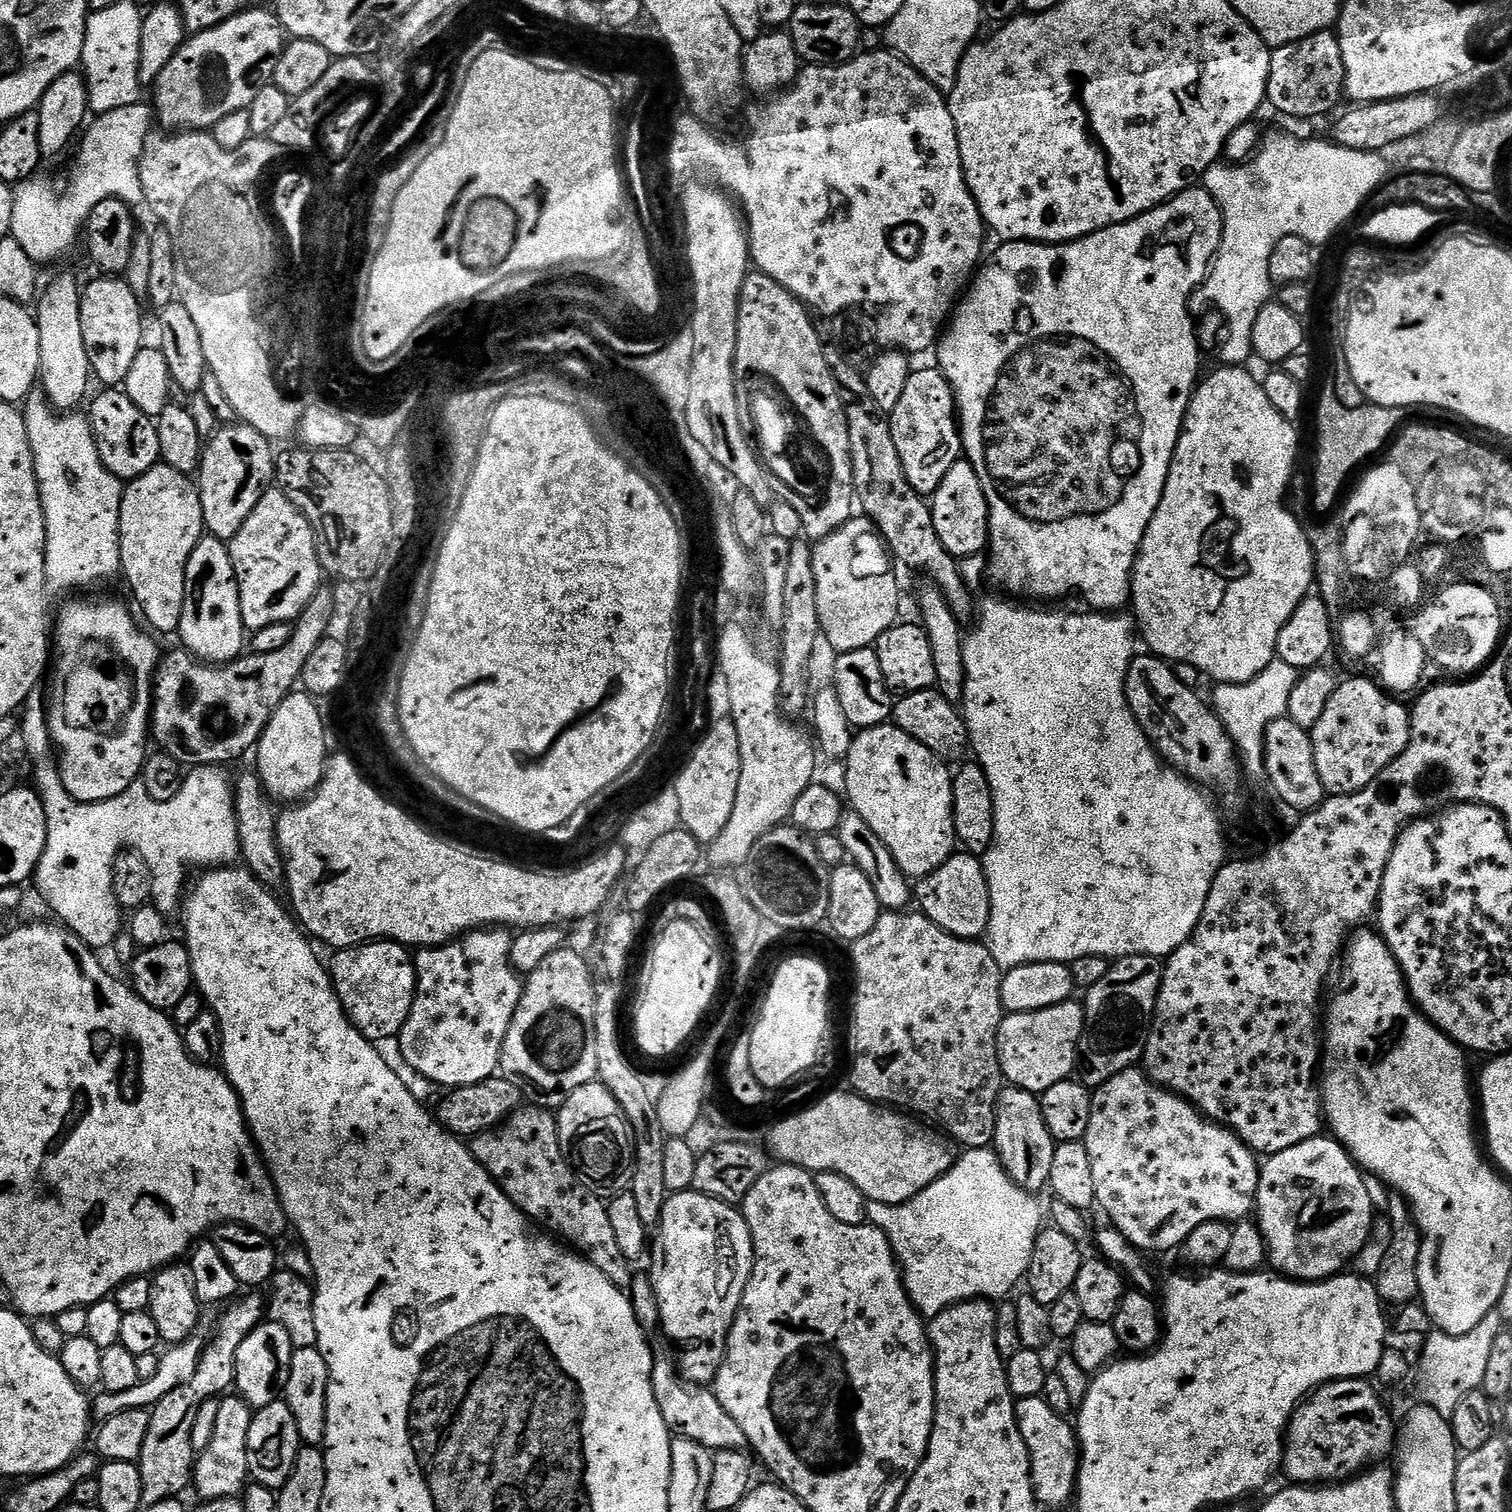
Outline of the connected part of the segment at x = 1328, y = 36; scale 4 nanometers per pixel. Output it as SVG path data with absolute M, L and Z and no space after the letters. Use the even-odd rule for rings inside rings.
M1335 31L1310 34L1298 42L1272 49L1267 103L1284 116L1320 116L1345 99L1344 63L1339 35Z

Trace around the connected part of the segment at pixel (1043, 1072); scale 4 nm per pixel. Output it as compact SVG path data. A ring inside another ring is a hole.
M1075 999L1046 1010L1010 1012L998 1030L996 1049L1000 1059L1000 1075L1013 1088L1042 1093L1057 1082L1069 1079L1077 1071L1080 1039L1084 1033L1084 1006Z

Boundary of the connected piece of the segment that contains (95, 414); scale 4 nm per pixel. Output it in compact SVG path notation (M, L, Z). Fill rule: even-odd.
M100 390L96 397L93 395L92 409L86 412L88 423L92 426L92 433L96 439L98 446L98 454L102 458L102 462L106 465L109 472L114 473L119 480L130 481L137 480L142 474L146 474L146 470L150 470L154 465L161 463L160 447L158 446L158 430L154 423L153 417L142 414L142 410L138 410L138 406L134 406L134 402L130 402L130 398L123 390Z

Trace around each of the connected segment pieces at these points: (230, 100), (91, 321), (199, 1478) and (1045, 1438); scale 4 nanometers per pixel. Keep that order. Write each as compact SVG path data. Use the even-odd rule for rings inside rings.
M253 6L248 11L239 12L234 18L230 18L210 30L189 35L185 39L178 54L174 54L174 58L170 58L170 62L166 62L166 68L162 70L154 85L154 91L156 91L154 112L159 123L161 120L164 124L180 124L176 126L212 130L216 123L221 122L222 118L226 118L235 111L247 109L250 102L254 102L254 94L258 94L258 90L263 84L271 81L274 66L286 43L284 27L280 25L275 11L265 8Z
M104 274L93 284L85 283L80 293L80 309L82 310L82 339L86 342L86 358L92 367L92 376L100 379L104 386L123 385L126 374L130 374L130 366L134 357L142 347L140 340L144 336L144 324L140 321L141 297L130 290L127 279L117 278L112 274Z
M238 1394L219 1397L218 1418L214 1418L214 1434L210 1446L195 1457L192 1469L192 1484L201 1501L217 1500L227 1496L239 1497L249 1483L248 1451L246 1434L250 1434L250 1422L254 1410Z
M1043 1395L1016 1400L1016 1421L1032 1459L1032 1489L1036 1492L1037 1501L1041 1505L1049 1504L1052 1508L1062 1507L1067 1500L1069 1503L1076 1495L1076 1476L1080 1472L1080 1441L1076 1439L1073 1421L1068 1416L1059 1416L1057 1412L1050 1410Z

